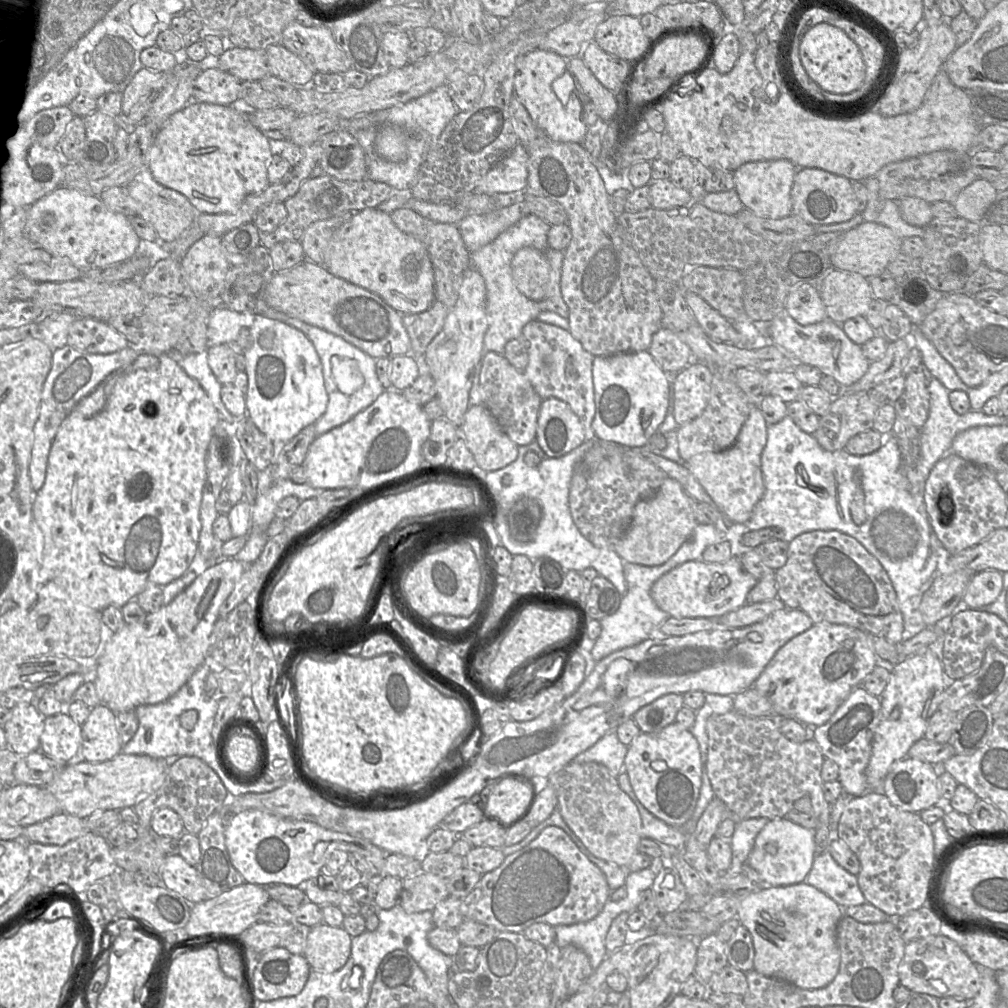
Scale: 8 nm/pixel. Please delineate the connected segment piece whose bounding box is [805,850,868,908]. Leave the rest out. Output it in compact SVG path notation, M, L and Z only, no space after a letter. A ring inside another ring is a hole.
M828 850L815 856L805 883L825 893L842 908L868 903L857 875L841 867Z

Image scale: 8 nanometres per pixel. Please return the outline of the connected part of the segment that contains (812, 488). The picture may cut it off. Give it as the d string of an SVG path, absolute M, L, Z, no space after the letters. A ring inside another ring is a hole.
M932 378L931 382L929 383L929 393L930 393L930 408L927 421L923 425L921 432L920 432L920 457L917 464L912 468L907 468L902 463L901 452L899 446L897 444L896 439L893 435L887 435L883 442L883 445L875 452L863 455L863 456L856 456L849 454L845 449L837 450L837 451L827 451L823 449L816 438L812 434L808 434L801 430L789 417L786 415L782 420L772 425L768 425L767 428L767 442L763 449L761 455L761 470L764 479L765 485L765 492L763 497L759 500L759 502L755 505L754 510L750 519L742 524L741 526L741 533L745 533L747 531L754 531L763 528L775 527L779 528L782 531L782 540L789 543L798 535L801 535L805 532L810 532L814 530L838 530L842 533L852 536L856 540L858 540L883 566L885 571L887 572L894 590L897 595L898 604L900 610L903 615L904 621L904 631L905 631L905 638L911 638L918 633L920 633L923 629L927 627L925 622L923 621L922 615L919 610L919 605L921 602L922 594L926 589L926 586L935 576L935 574L941 571L941 563L943 558L945 557L945 551L937 539L936 535L934 534L928 519L928 515L924 505L924 489L925 489L925 482L929 476L929 473L933 466L945 455L947 455L952 448L952 442L954 438L961 432L975 428L979 426L995 426L995 425L1002 425L1007 426L1005 423L1006 416L994 416L994 415L986 415L982 411L970 411L966 414L960 415L957 414L951 407L949 402L949 393L950 391L947 390L940 381L937 379Z

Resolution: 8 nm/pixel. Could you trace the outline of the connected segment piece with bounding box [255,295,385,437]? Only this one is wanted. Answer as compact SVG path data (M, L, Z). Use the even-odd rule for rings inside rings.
M261 295L256 297L255 313L279 320L301 331L312 342L322 364L328 404L324 414L315 422L316 437L348 422L370 406L384 391L376 374L376 359L350 344L342 337L271 308Z

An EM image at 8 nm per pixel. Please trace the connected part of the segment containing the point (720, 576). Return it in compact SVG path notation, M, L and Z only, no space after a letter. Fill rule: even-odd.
M735 554L724 563L703 560L685 562L662 575L651 588L656 605L674 618L719 618L747 603L747 595L758 580L747 572Z

